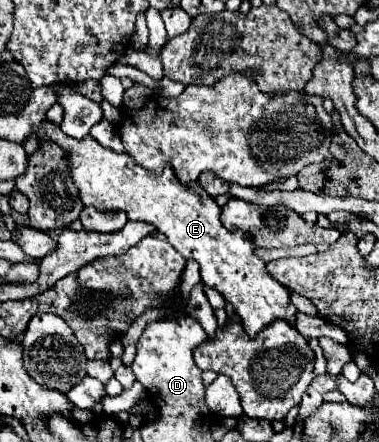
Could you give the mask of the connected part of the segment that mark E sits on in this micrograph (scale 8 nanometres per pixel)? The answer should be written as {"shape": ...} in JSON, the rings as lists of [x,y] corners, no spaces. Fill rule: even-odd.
{"shape":[[[45,124],[43,130],[39,130],[41,140],[53,140],[59,146],[65,146],[65,150],[71,154],[71,170],[73,170],[73,182],[77,182],[79,194],[81,194],[81,202],[85,206],[93,206],[101,212],[125,212],[129,220],[133,222],[147,222],[153,224],[161,234],[167,236],[167,242],[181,252],[181,256],[185,260],[195,260],[201,268],[201,280],[209,286],[215,288],[223,294],[223,298],[235,308],[235,312],[239,314],[245,332],[255,338],[261,330],[265,330],[267,326],[271,326],[275,320],[287,320],[291,326],[295,326],[295,314],[297,308],[291,304],[291,294],[285,286],[281,286],[277,280],[273,280],[273,276],[267,272],[265,262],[255,256],[253,252],[253,242],[249,240],[247,234],[241,234],[241,230],[225,230],[225,226],[221,226],[219,214],[221,208],[215,204],[213,198],[209,198],[209,194],[205,194],[205,190],[201,190],[201,186],[197,182],[189,182],[183,184],[175,178],[171,166],[165,166],[163,174],[153,174],[141,166],[137,166],[133,162],[133,158],[129,158],[129,154],[117,154],[109,148],[103,148],[97,140],[93,140],[91,136],[85,136],[83,140],[75,140],[65,136],[59,126],[55,124]]]}

